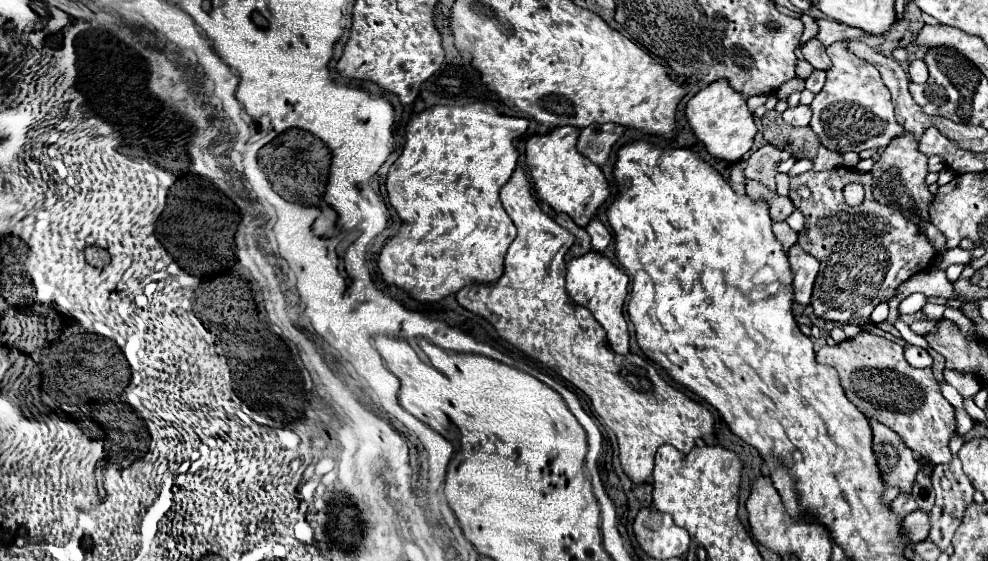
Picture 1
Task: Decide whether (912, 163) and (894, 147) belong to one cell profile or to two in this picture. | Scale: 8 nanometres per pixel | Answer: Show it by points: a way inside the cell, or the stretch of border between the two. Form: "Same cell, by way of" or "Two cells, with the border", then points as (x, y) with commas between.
Same cell, by way of (901, 158)

